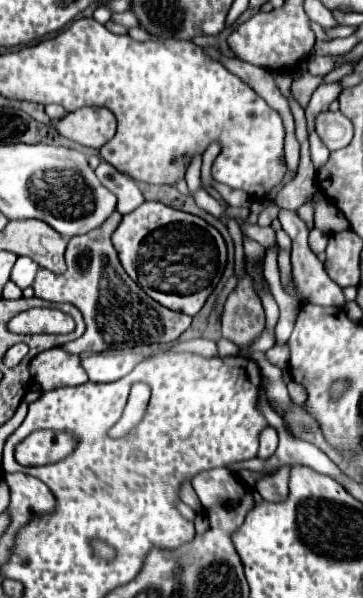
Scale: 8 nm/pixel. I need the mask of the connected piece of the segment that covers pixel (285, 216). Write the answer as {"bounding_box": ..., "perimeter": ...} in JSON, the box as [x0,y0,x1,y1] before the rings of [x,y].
{"bounding_box":[278,208,346,308],"perimeter":[[[280,208],[280,212],[278,212],[278,220],[282,222],[284,232],[292,238],[292,274],[294,274],[296,288],[302,294],[302,302],[312,302],[312,304],[320,304],[320,306],[340,306],[342,308],[346,304],[342,288],[334,280],[330,280],[322,262],[316,258],[316,254],[308,246],[308,232],[310,232],[308,224],[294,210],[284,210],[284,208]]]}

